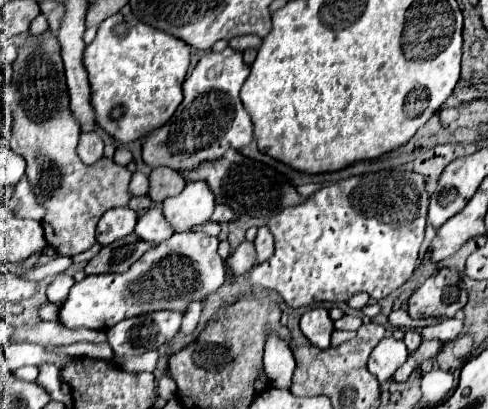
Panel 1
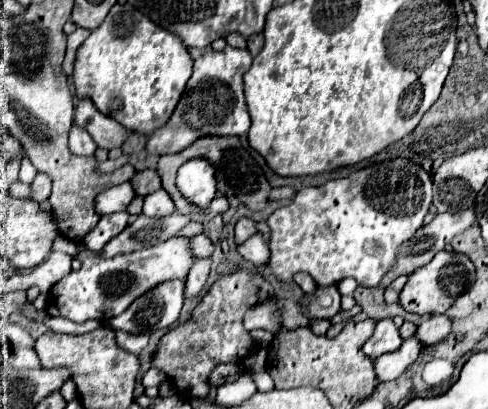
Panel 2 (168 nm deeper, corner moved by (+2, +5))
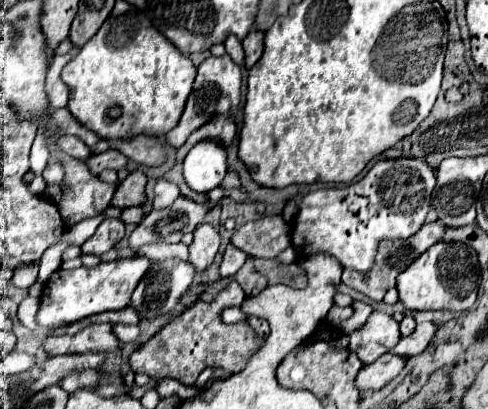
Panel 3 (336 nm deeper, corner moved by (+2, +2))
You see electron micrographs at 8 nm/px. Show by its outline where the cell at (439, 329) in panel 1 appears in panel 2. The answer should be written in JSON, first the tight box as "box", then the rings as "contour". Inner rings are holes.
{"box":[415,314,451,346],"contour":[[[431,314],[429,318],[425,318],[417,332],[415,338],[423,344],[423,346],[431,346],[441,342],[443,338],[447,338],[447,334],[451,332],[451,318],[445,314]]]}

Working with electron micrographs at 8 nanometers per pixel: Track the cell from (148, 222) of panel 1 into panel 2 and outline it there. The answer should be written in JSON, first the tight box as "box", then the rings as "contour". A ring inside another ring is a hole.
{"box":[143,188,175,216],"contour":[[[159,188],[157,192],[153,192],[145,198],[145,206],[143,206],[145,216],[167,216],[173,210],[175,210],[173,200],[163,188]]]}

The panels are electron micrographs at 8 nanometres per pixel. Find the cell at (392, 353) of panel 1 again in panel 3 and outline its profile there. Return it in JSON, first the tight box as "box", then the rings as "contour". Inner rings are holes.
{"box":[349,311,399,365],"contour":[[[375,311],[361,329],[351,333],[349,347],[359,355],[363,365],[367,365],[393,349],[399,339],[399,323],[391,315]]]}

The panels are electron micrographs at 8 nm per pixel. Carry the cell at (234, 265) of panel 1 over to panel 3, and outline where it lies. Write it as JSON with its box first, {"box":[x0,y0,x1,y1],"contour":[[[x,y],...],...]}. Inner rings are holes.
{"box":[231,215,291,259],"contour":[[[267,215],[257,221],[247,221],[233,233],[231,243],[241,251],[247,251],[247,255],[273,259],[279,251],[291,245],[289,225],[283,215]]]}

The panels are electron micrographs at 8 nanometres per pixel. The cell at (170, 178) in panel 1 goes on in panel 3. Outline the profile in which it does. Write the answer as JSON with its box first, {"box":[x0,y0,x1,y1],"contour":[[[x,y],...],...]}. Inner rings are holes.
{"box":[111,171,147,207],"contour":[[[133,171],[115,191],[111,205],[115,207],[133,207],[133,205],[143,205],[147,201],[145,195],[145,185],[147,185],[147,177],[143,171]]]}

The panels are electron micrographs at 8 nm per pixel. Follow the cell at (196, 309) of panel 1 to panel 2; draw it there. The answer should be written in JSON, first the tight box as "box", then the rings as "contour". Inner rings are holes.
{"box":[185,256,211,296],"contour":[[[211,256],[205,258],[195,258],[189,274],[187,274],[187,288],[185,288],[185,296],[197,296],[199,290],[205,286],[205,280],[209,276],[209,268],[211,268]]]}

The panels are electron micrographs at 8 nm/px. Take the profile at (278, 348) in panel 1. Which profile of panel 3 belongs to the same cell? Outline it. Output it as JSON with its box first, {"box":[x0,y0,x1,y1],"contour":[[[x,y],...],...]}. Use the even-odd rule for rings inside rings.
{"box":[221,307,247,323],"contour":[[[237,307],[225,309],[221,317],[223,317],[225,323],[241,323],[241,321],[247,321],[247,315],[245,315],[241,309],[237,309]]]}

